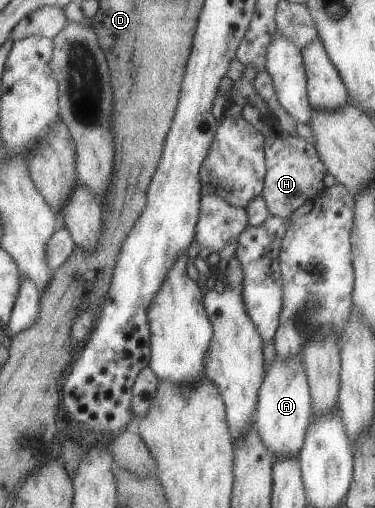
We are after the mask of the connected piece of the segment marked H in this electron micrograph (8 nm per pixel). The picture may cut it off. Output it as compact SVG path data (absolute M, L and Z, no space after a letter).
M247 102L241 108L241 115L264 138L263 155L265 158L264 186L261 196L270 215L288 217L306 202L311 201L323 188L322 178L327 174L324 166L316 156L313 143L308 143L296 134L288 134L280 128L280 122L269 114L261 116L258 109Z

